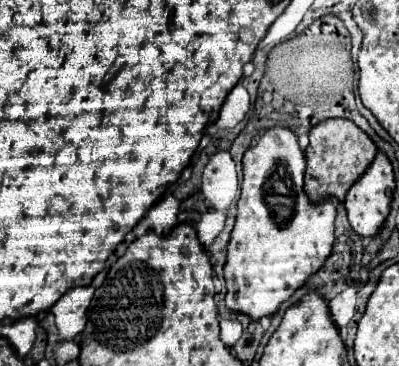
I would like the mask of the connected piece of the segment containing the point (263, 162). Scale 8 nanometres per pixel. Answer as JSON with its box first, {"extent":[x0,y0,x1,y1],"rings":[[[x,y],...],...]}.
{"extent":[225,126,335,320],"rings":[[[287,126],[267,128],[255,146],[251,146],[243,156],[243,184],[237,202],[237,218],[231,232],[229,254],[225,262],[225,282],[227,296],[225,304],[233,312],[245,312],[253,320],[261,316],[271,316],[279,310],[281,302],[289,300],[293,290],[305,284],[305,280],[323,266],[325,258],[331,254],[333,246],[333,220],[335,206],[331,200],[311,202],[303,190],[305,174],[305,154],[299,148],[297,134]]]}

